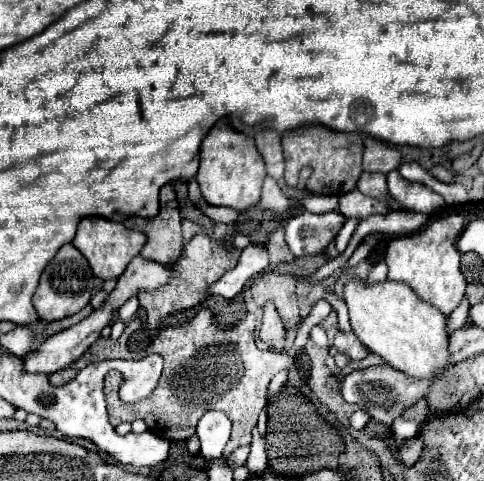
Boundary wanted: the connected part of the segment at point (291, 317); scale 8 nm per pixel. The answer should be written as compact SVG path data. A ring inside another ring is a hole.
M266 272L252 282L250 294L254 302L262 308L266 302L272 302L286 326L286 330L296 328L300 322L300 308L296 298L296 280L288 274Z

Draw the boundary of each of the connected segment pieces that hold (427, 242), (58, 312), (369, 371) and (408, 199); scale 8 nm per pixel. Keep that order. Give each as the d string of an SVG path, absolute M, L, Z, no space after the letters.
M458 214L438 218L414 234L394 238L386 250L388 278L406 282L424 302L440 308L444 316L450 316L466 292L466 280L460 272L460 252L456 248L456 236L464 228L464 220Z
M64 244L54 256L54 260L42 272L32 304L42 322L56 322L56 320L62 320L66 316L80 312L90 302L92 288L94 288L94 276L92 276L92 270L86 258L72 244Z
M370 366L362 370L354 370L344 376L342 382L342 396L346 402L364 402L364 408L370 412L370 416L386 426L392 426L394 418L402 414L404 408L416 404L420 398L428 394L430 378L412 378L400 370L394 370L392 366Z
M392 170L390 174L386 174L388 180L388 190L392 192L392 196L396 198L396 202L408 210L414 212L422 212L422 214L438 214L444 208L444 198L436 192L432 192L430 188L426 188L424 184L418 182L408 182L400 176L398 170Z

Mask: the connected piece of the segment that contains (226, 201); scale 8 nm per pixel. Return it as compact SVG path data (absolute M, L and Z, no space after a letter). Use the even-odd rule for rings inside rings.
M218 122L202 142L202 162L196 174L204 200L212 206L226 206L242 212L258 204L264 178L264 160L258 154L254 140L250 140L250 136L242 132L236 132L226 122Z

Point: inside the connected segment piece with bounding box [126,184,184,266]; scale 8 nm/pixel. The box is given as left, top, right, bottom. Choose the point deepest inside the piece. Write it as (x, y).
(164, 232)

